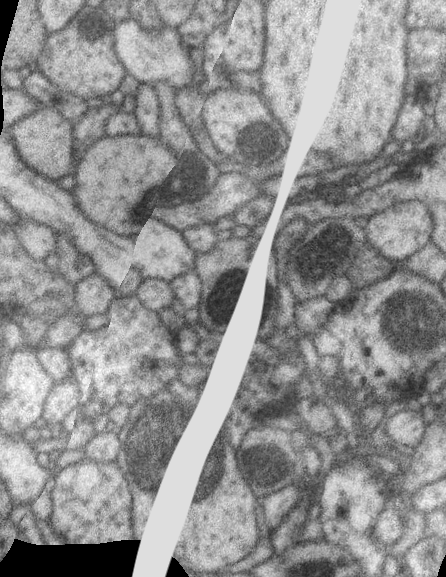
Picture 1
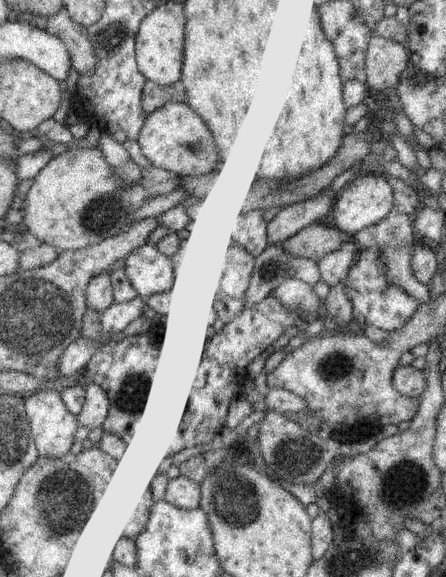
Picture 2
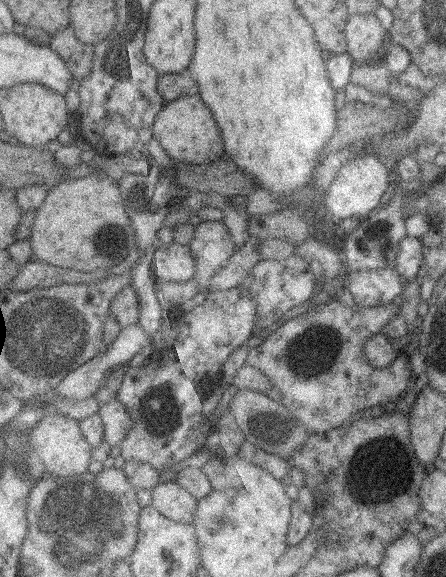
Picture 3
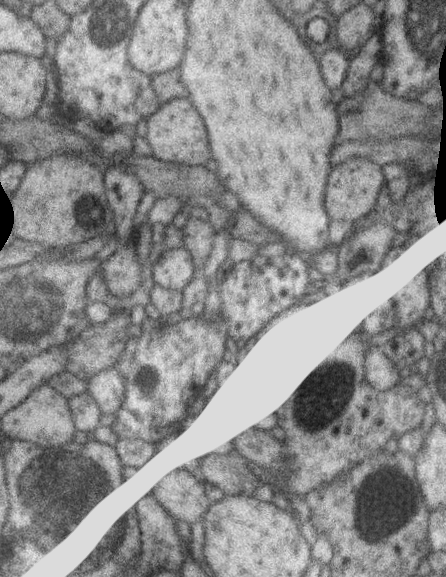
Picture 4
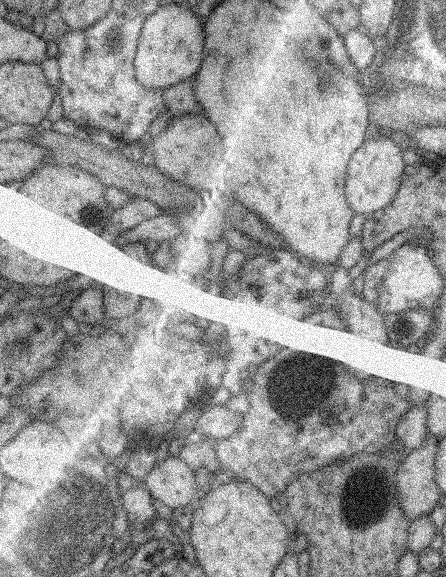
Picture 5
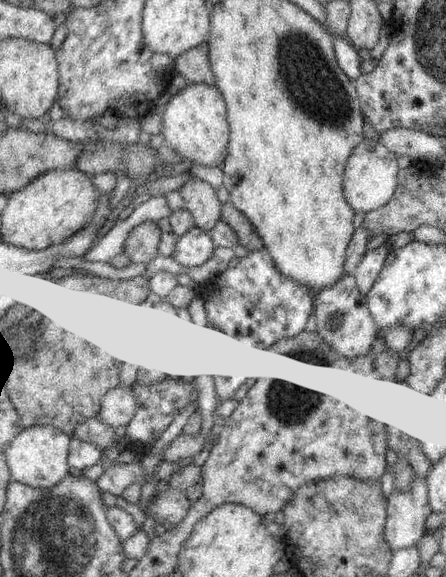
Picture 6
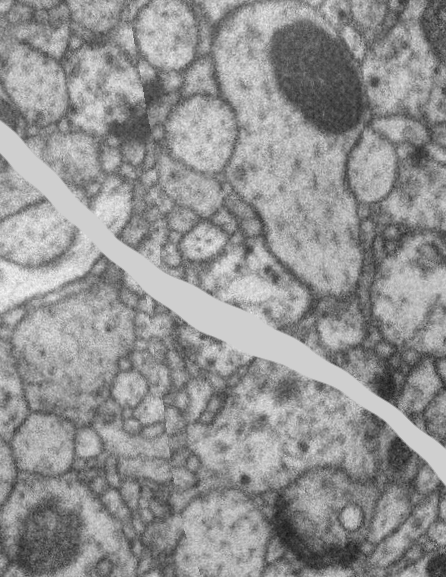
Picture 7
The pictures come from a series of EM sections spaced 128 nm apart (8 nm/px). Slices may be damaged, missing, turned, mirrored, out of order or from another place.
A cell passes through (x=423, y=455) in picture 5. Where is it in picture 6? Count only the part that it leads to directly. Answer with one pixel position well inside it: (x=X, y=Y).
(x=407, y=512)

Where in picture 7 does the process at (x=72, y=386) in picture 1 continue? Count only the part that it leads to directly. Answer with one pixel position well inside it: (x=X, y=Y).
(x=129, y=387)

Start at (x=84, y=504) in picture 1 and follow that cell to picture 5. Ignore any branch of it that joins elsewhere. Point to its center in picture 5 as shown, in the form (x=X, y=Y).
(x=139, y=503)

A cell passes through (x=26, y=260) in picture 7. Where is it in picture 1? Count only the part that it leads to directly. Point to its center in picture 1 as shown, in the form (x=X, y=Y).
(x=133, y=185)

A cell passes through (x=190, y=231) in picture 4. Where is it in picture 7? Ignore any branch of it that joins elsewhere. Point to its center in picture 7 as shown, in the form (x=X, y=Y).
(x=191, y=190)

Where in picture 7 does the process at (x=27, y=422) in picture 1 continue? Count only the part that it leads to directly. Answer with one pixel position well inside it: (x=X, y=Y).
(x=45, y=444)

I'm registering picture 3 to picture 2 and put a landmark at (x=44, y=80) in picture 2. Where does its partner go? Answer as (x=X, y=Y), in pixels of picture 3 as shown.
(x=56, y=99)

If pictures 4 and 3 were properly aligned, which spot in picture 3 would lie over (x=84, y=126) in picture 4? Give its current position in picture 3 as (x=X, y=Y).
(x=98, y=154)

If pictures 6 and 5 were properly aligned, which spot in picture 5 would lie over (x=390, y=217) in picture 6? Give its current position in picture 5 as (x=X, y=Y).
(x=394, y=218)

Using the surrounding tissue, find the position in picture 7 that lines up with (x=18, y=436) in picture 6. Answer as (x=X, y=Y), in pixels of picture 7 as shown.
(x=25, y=421)

